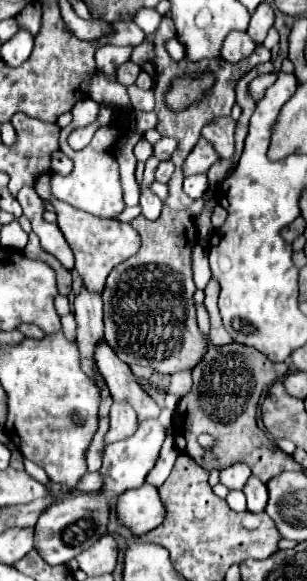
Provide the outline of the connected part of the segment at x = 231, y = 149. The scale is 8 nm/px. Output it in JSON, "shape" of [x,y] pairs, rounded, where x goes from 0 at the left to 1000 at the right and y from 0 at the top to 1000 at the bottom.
{"shape":[[[713,201],[674,212],[655,225],[661,239],[681,239],[713,274],[752,274],[765,267],[765,205]]]}

